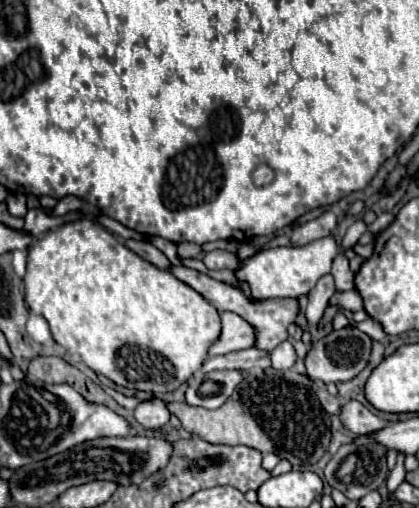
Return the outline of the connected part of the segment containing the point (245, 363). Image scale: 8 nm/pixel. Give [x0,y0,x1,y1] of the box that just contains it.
[203,347,271,371]

